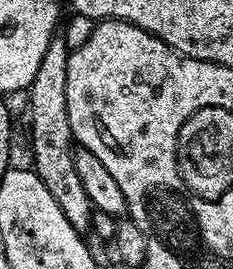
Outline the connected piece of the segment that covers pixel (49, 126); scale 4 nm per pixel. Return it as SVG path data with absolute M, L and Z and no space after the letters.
M55 34L50 40L47 51L43 54L42 63L35 72L35 79L27 91L29 97L29 128L31 130L31 150L33 152L32 169L35 174L42 180L44 187L47 188L55 202L59 204L59 208L63 209L63 214L67 218L67 222L80 235L86 235L92 229L91 216L93 213L90 204L90 197L83 189L83 184L79 183L79 174L74 168L73 151L75 149L73 133L70 128L70 120L67 116L67 60L69 59L69 47L66 44L64 35Z

